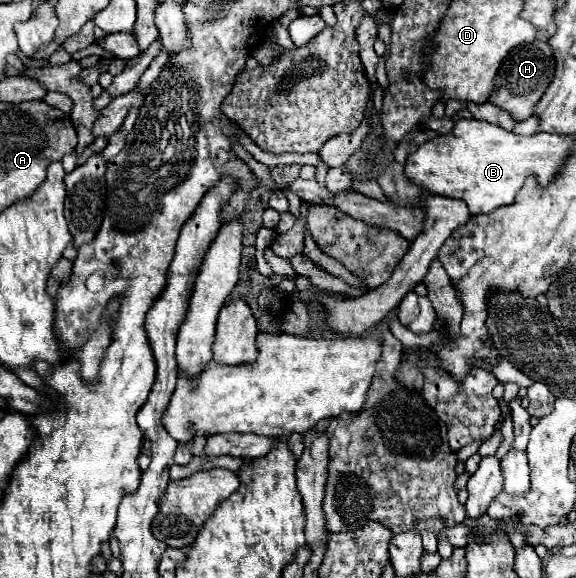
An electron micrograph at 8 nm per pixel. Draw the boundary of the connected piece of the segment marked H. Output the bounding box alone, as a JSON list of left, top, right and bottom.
[488,41,556,121]

